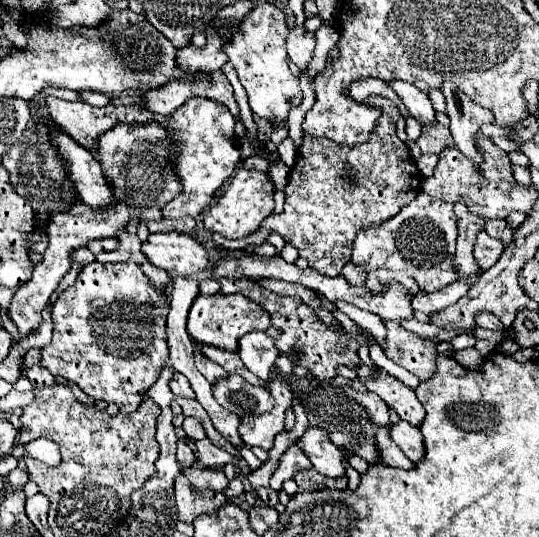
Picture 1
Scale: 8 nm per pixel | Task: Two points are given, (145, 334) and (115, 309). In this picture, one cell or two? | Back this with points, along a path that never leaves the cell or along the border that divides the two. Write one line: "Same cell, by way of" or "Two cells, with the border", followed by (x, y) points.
Same cell, by way of (142, 327)

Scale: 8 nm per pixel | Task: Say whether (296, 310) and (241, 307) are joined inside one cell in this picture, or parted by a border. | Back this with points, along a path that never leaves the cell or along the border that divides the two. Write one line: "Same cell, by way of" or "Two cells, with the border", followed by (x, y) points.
Two cells, with the border (221, 294), (242, 293), (244, 297), (255, 301), (266, 309), (271, 315), (271, 325), (267, 332)

